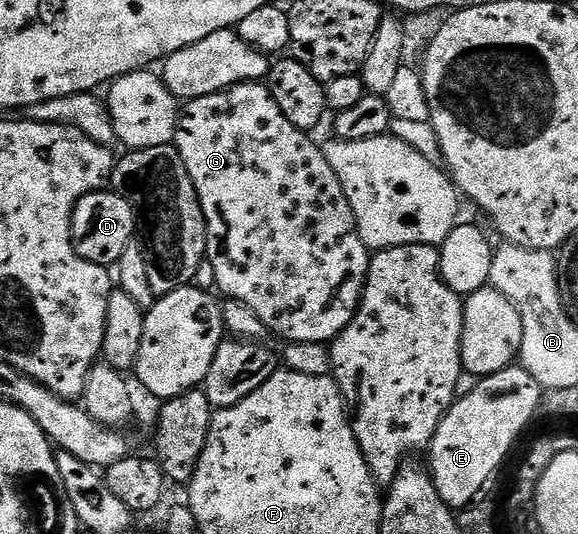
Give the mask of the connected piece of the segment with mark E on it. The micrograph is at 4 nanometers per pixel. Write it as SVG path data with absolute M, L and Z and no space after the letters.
M520 365L503 369L494 375L480 378L477 387L467 396L458 398L443 417L431 444L433 456L427 462L433 477L433 484L443 497L443 501L454 509L464 509L478 498L477 494L489 483L489 478L500 469L509 455L509 450L517 443L517 438L525 431L525 426L538 414L543 388L531 377L531 373Z

